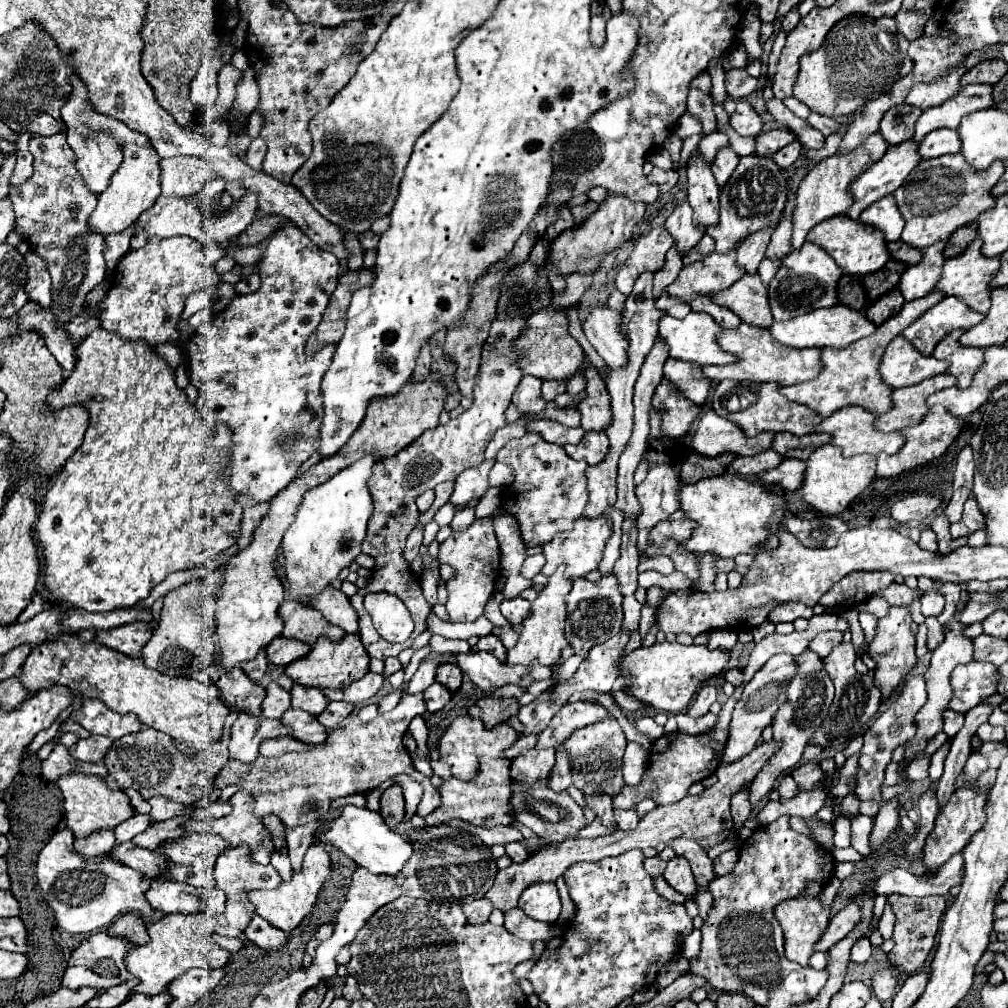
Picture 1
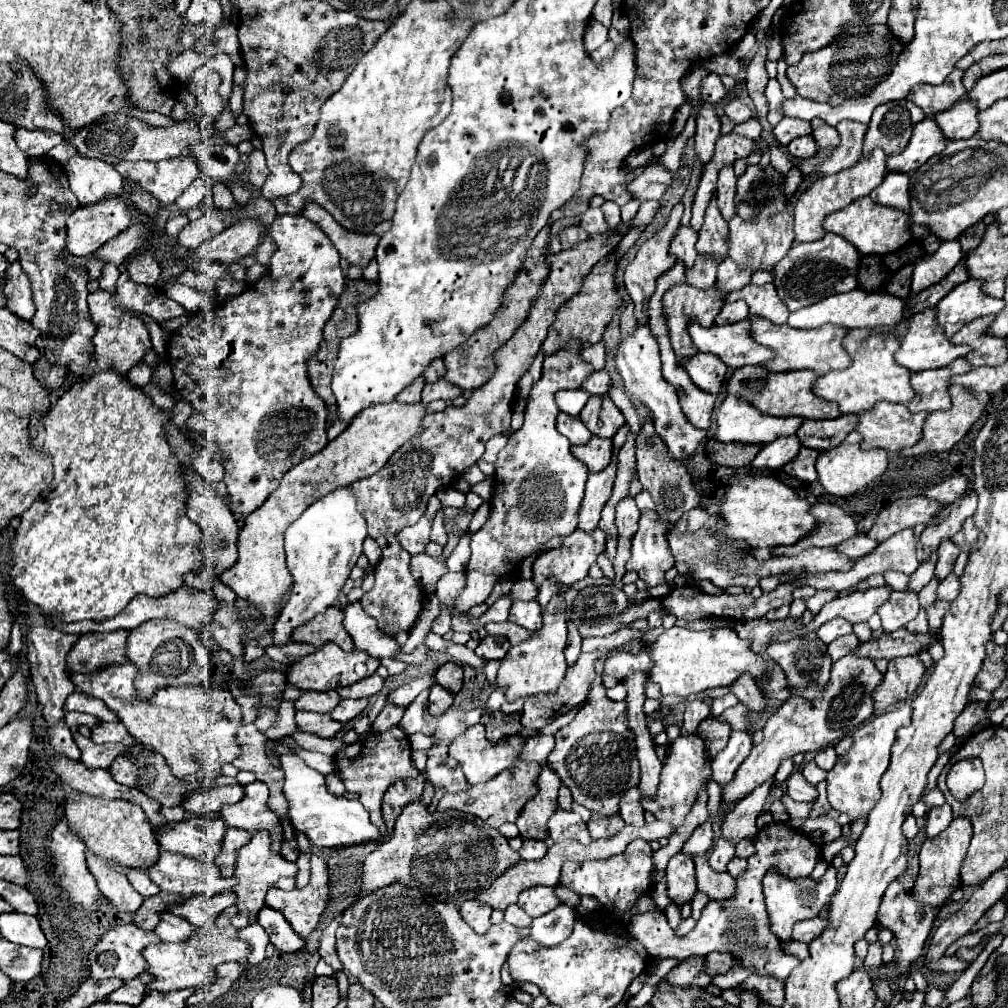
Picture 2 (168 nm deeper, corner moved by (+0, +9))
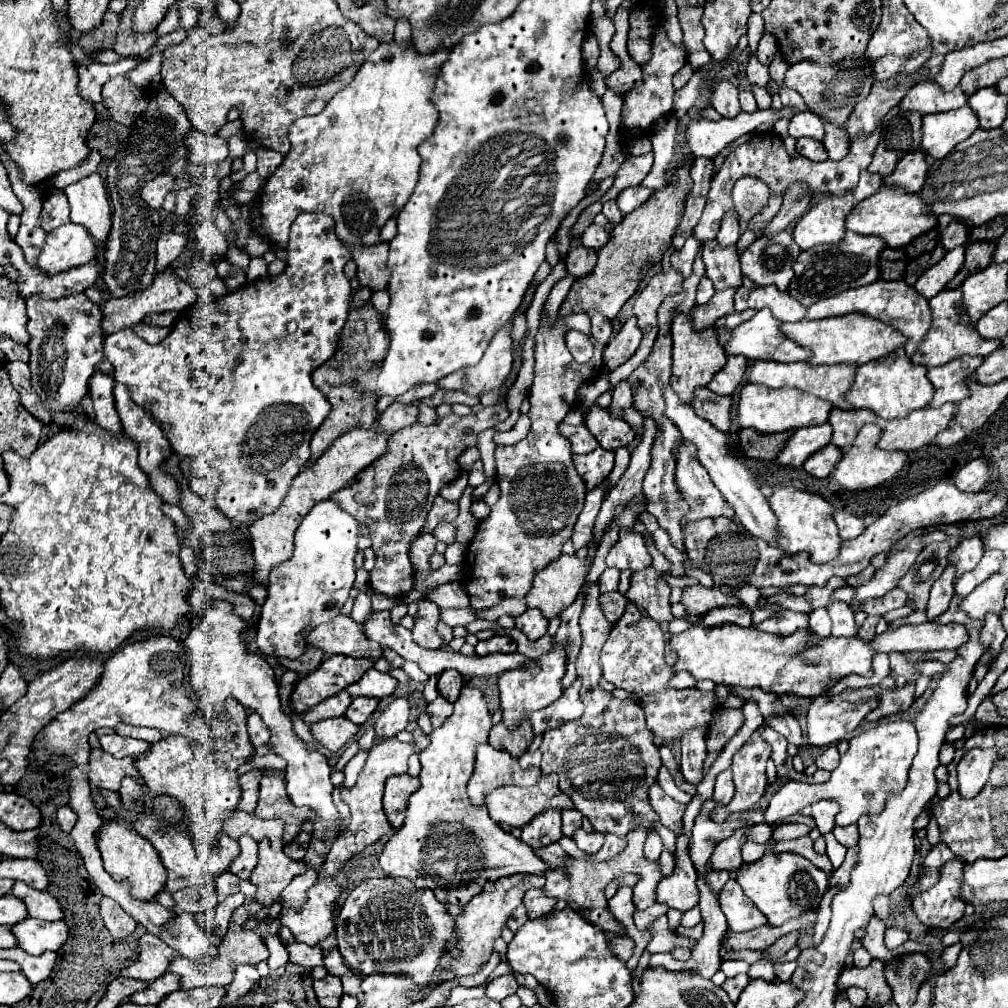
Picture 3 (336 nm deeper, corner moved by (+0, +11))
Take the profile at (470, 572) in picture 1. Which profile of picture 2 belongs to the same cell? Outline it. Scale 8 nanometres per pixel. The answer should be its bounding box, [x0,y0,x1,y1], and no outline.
[455,342,591,612]

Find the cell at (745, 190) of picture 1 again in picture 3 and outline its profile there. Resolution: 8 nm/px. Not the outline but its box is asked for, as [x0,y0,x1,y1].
[741,230,801,290]

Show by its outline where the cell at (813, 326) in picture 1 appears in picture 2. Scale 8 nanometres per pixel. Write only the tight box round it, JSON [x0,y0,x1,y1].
[787,290,907,336]

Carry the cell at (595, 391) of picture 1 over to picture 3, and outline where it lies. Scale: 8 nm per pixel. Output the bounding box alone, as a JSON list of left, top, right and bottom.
[585,406,635,452]

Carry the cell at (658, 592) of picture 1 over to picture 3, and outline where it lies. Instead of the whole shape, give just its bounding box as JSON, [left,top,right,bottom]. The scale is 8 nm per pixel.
[627,568,671,624]

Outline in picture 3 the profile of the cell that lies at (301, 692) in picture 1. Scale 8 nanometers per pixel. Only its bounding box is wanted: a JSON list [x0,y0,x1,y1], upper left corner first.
[303,690,353,724]

